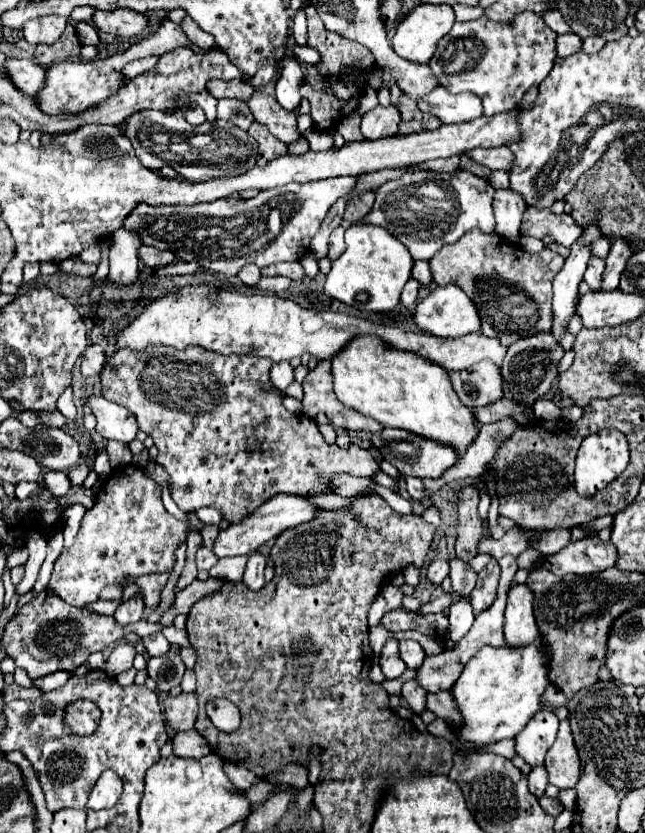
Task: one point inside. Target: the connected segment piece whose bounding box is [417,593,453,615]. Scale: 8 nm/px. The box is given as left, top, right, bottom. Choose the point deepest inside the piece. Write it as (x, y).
(438, 605)

